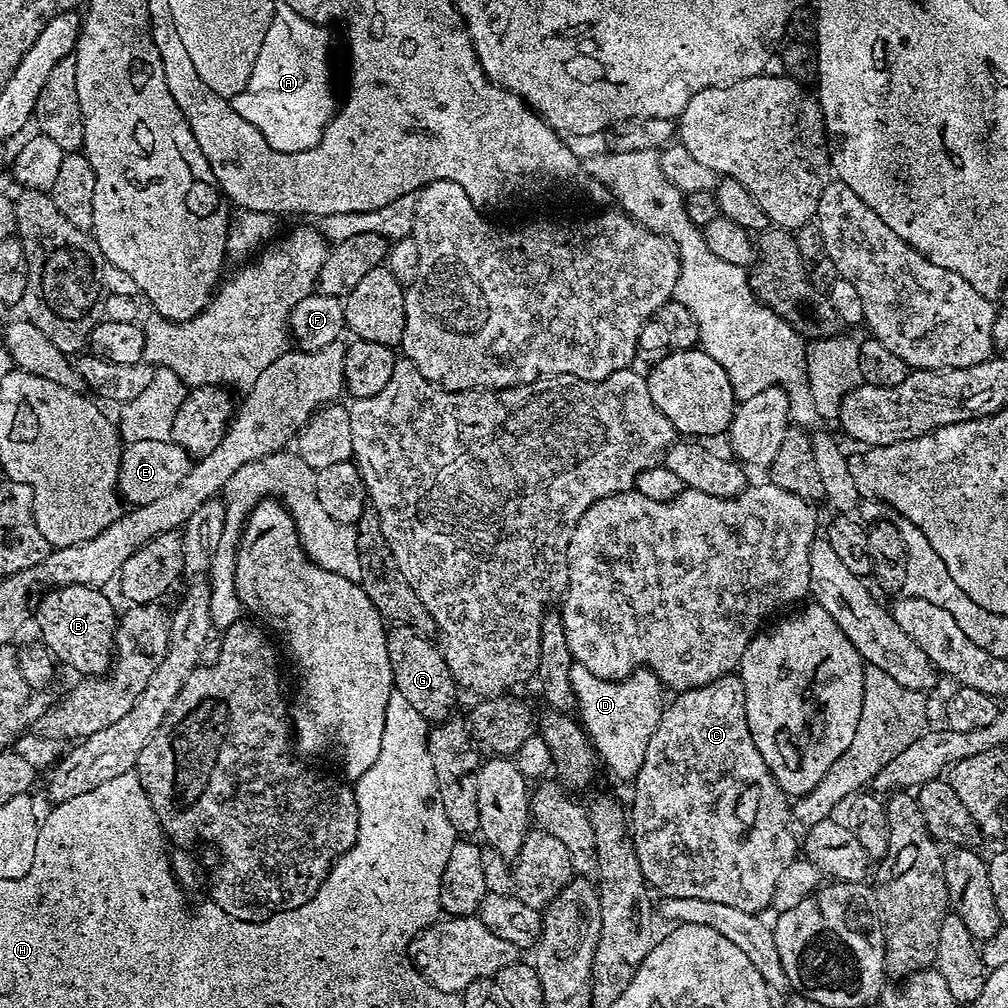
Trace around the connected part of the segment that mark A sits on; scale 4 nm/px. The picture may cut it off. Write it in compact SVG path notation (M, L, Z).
M281 3L273 14L249 84L230 100L238 118L246 118L274 150L305 152L320 147L322 134L337 111L337 97L332 97L328 32L327 27L294 14L290 6Z

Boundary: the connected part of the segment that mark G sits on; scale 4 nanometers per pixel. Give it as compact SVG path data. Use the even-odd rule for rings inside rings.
M404 624L389 627L386 632L386 654L390 658L392 687L418 714L429 722L447 720L453 715L452 707L456 704L458 685L456 679L444 661L443 651L435 643L431 644L427 635Z

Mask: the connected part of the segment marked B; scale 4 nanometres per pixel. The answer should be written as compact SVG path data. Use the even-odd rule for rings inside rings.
M86 586L53 588L40 597L34 612L34 620L40 623L43 647L61 665L81 672L78 674L84 678L105 675L113 662L118 612L104 595L101 589Z

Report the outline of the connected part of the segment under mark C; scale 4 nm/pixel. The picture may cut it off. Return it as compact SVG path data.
M732 674L722 676L706 686L681 692L675 699L676 701L669 708L667 705L661 711L658 726L650 738L650 746L646 746L646 758L642 758L642 766L631 785L633 788L632 808L630 804L630 835L634 850L638 854L638 866L642 866L642 874L649 889L656 891L657 888L661 897L703 898L705 902L720 902L722 906L732 906L734 910L763 913L763 908L767 909L772 903L774 886L782 870L786 870L786 866L790 866L790 862L797 859L798 840L797 837L796 840L792 837L793 825L790 823L789 801L785 793L776 785L775 778L768 773L768 767L762 762L758 750L752 744L751 736L748 735L739 679Z

